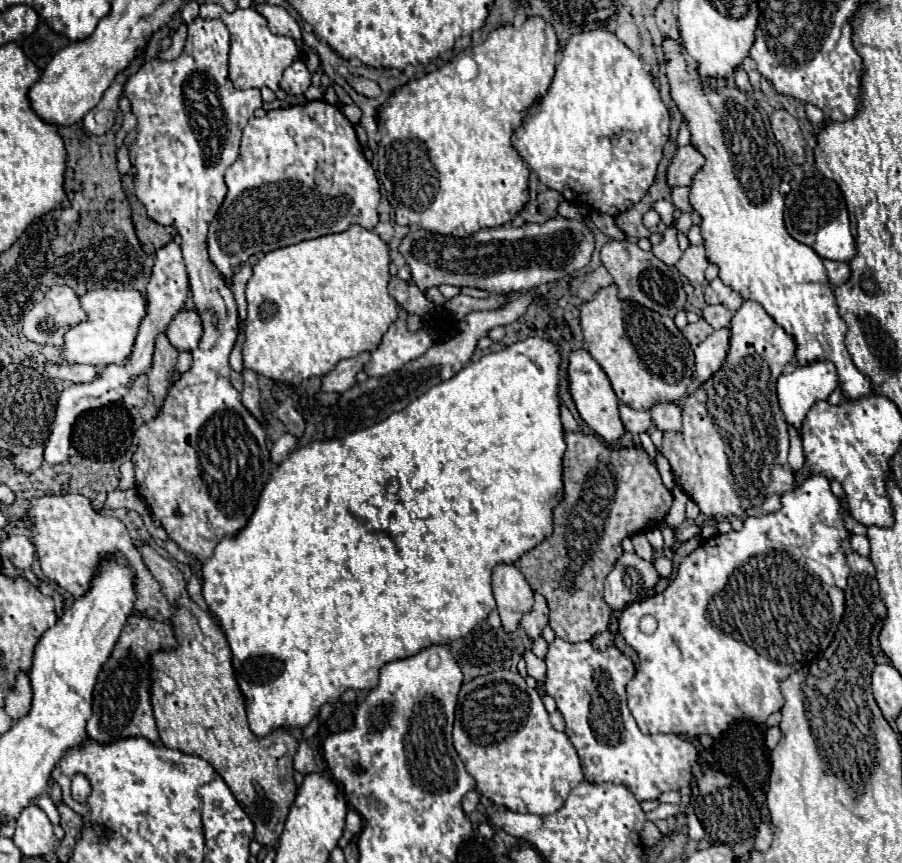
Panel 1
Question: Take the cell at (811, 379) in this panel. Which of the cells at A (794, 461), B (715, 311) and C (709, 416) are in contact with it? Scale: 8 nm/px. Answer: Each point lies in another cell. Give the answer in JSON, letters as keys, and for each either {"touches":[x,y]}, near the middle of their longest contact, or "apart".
{"A":{"touches":[794,427]},"B":"apart","C":{"touches":[778,401]}}

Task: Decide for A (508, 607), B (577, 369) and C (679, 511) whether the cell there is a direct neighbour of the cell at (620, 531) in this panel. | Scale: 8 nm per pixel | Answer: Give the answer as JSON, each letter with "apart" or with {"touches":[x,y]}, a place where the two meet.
{"A":{"touches":[524,576]},"B":{"touches":[604,440]},"C":{"touches":[671,504]}}

